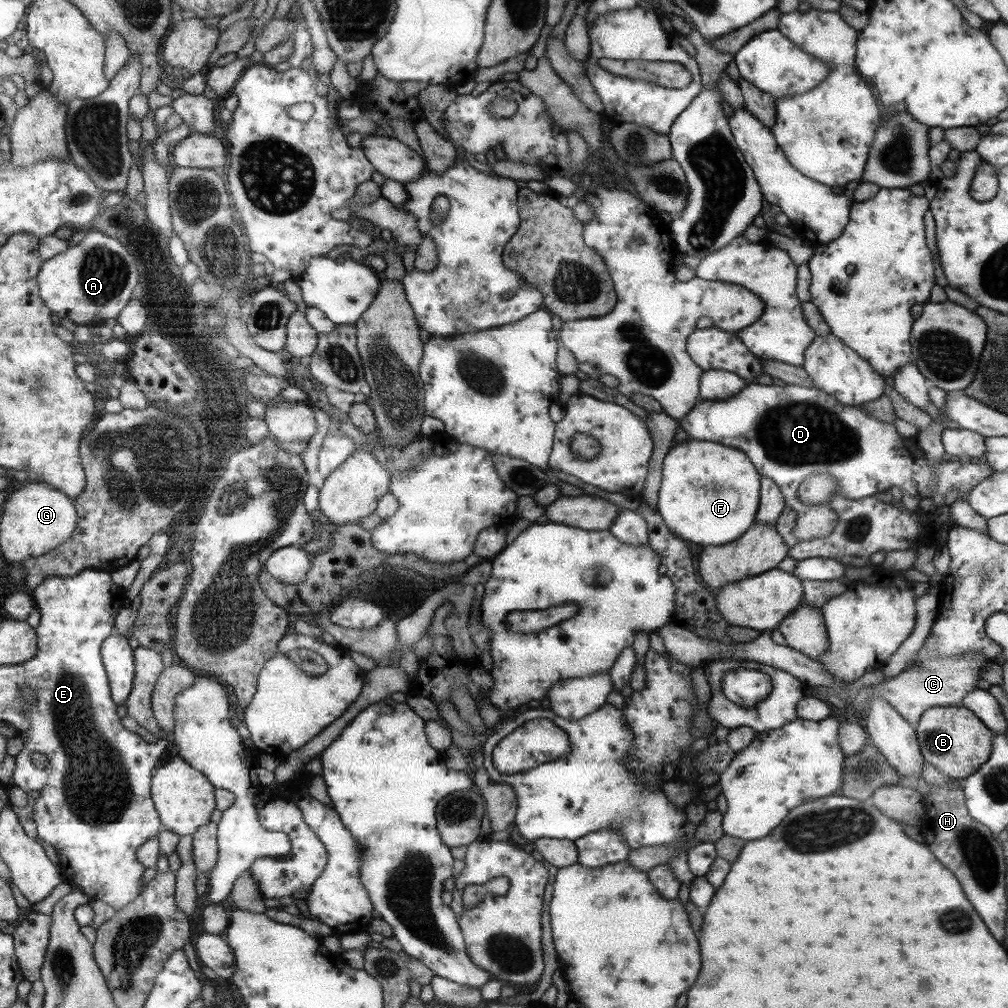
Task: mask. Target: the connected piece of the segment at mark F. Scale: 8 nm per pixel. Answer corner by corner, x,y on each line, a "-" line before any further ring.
687,438
673,444
663,460
663,473
660,482
656,509
664,518
669,530
683,541
689,540
701,546
721,546
735,541
746,532
756,520
757,498
760,498
760,473
752,462
739,450
721,446
721,443
691,440

